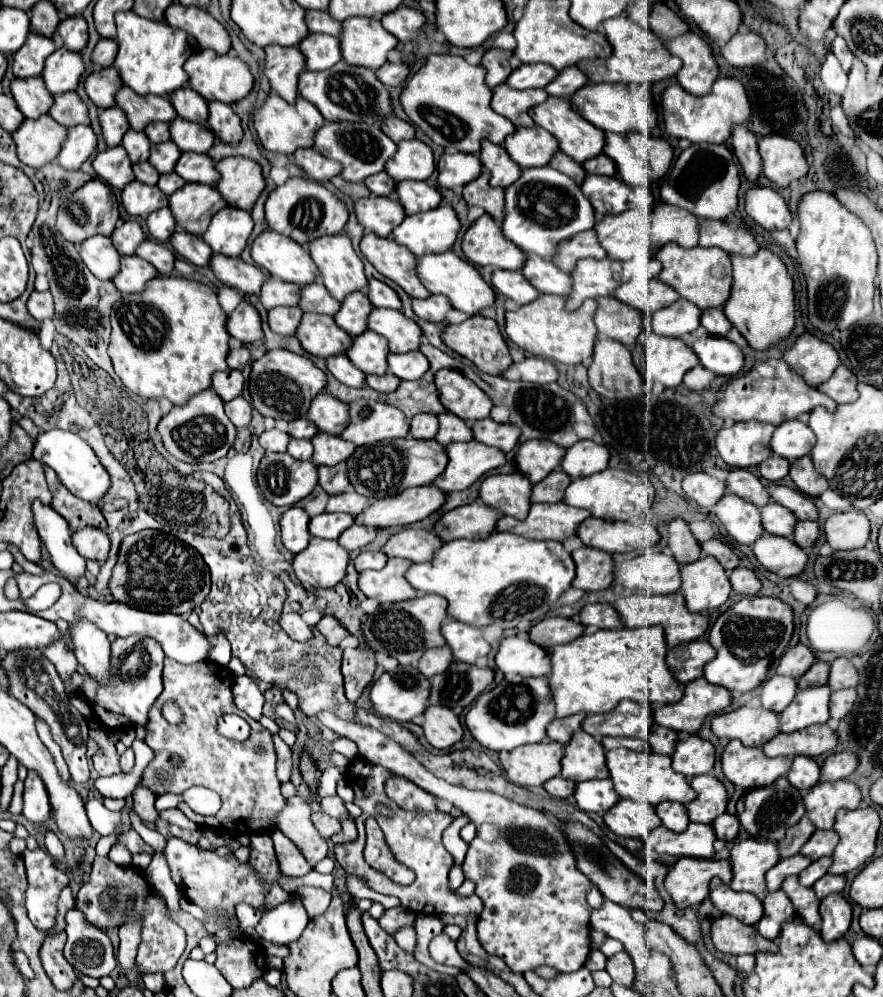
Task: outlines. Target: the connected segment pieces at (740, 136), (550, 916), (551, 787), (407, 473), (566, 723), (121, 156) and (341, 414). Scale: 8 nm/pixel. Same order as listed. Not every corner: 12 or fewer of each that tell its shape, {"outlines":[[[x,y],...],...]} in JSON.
{"outlines":[[[732,126],[732,148],[750,182],[760,174],[758,136]],[[322,726],[476,824],[462,864],[488,954],[590,956],[592,882],[556,820],[432,776],[382,732]],[[554,776],[544,784],[550,796],[564,800],[574,792],[574,782]],[[436,440],[358,446],[346,460],[354,490],[394,496],[430,484],[448,464]],[[586,714],[552,720],[548,740],[566,744]],[[122,146],[106,148],[92,160],[96,174],[122,190],[134,180]],[[318,394],[308,420],[338,436],[348,424],[346,404]]]}

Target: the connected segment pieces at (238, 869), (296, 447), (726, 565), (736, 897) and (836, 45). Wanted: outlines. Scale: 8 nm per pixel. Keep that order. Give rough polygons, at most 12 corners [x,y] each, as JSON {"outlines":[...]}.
{"outlines":[[[168,838],[180,892],[202,910],[260,910],[264,888],[226,848]],[[292,438],[288,454],[310,460],[314,448],[310,440]],[[720,540],[702,542],[702,554],[714,556],[726,572],[740,564]],[[710,884],[712,904],[742,924],[762,918],[762,902],[726,884]],[[842,36],[832,42],[836,58],[848,72],[854,54],[848,50]]]}

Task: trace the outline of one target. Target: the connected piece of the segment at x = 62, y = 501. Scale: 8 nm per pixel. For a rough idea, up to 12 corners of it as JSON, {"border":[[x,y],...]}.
{"border":[[46,468],[52,508],[72,532],[94,526],[106,530],[96,504],[66,490]]}

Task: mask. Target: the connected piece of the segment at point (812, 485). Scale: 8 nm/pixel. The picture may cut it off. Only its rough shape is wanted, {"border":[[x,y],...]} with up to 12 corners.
{"border":[[810,456],[790,464],[790,478],[806,496],[820,496],[828,484]]}

